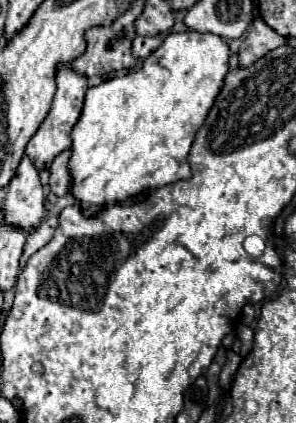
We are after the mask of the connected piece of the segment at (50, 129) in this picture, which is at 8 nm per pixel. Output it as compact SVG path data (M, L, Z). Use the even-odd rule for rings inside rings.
M61 65L59 73L57 73L57 93L53 97L53 105L49 115L45 117L45 121L41 123L41 127L37 129L37 133L31 137L31 141L27 143L25 155L31 159L31 163L37 167L37 171L47 169L51 165L51 161L65 149L71 147L71 129L75 127L81 109L83 109L83 99L85 99L85 91L87 91L87 77L81 77L79 73L73 73L73 69L69 69L69 65Z

